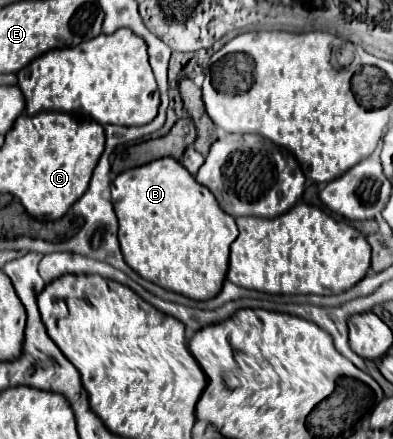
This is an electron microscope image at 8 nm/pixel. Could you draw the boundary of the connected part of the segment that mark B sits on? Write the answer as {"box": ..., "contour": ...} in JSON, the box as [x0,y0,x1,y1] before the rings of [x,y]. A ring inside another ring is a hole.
{"box":[110,158,238,300],"contour":[[[170,158],[154,160],[154,164],[144,164],[142,168],[130,168],[118,174],[112,180],[110,188],[114,212],[120,222],[118,238],[124,260],[130,264],[130,268],[144,280],[150,280],[192,300],[206,300],[216,296],[226,280],[230,244],[236,240],[238,228],[234,224],[234,218],[218,206],[212,192],[206,186],[198,184],[178,160]]]}

